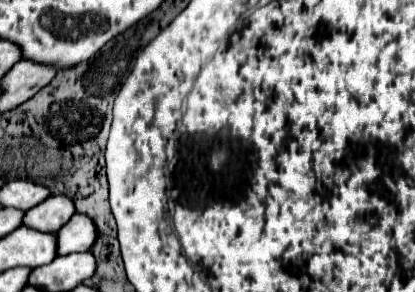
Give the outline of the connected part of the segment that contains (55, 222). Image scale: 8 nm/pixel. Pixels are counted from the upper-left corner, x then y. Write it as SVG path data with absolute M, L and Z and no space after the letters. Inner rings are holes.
M52 195L44 203L32 207L26 213L24 225L44 231L44 233L58 233L60 227L66 225L66 221L70 221L74 213L76 213L76 207L70 197Z

